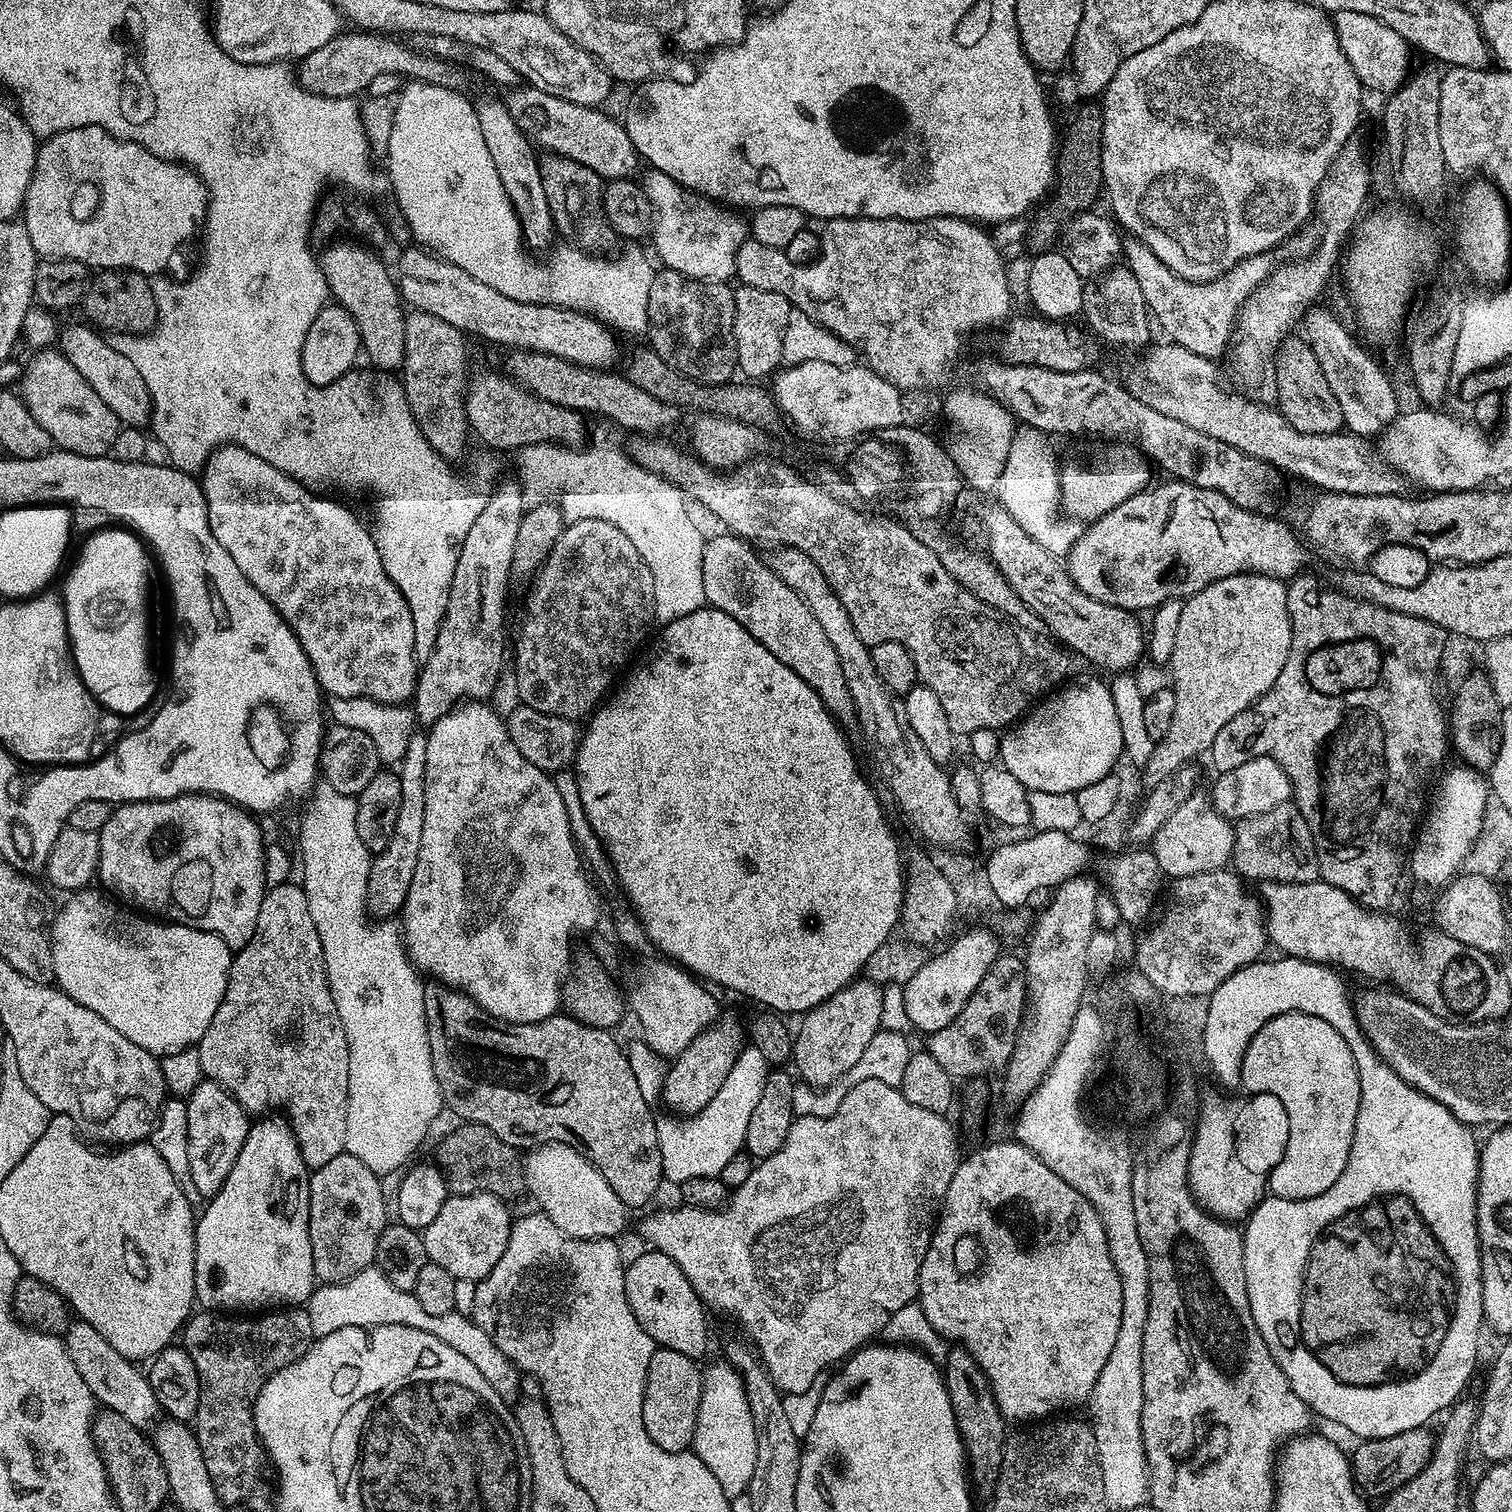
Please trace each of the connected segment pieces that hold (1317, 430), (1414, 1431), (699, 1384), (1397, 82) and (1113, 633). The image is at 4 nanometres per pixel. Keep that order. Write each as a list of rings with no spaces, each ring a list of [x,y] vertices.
[[[1296,334],[1285,339],[1276,351],[1276,373],[1278,411],[1294,430],[1302,430],[1302,434],[1330,434],[1344,428],[1342,406],[1338,406],[1338,398],[1334,398],[1334,390],[1330,390],[1330,382],[1326,382],[1326,374],[1322,374],[1322,366],[1318,366],[1318,358],[1314,358],[1314,350],[1307,339],[1299,340]]]
[[[1427,1427],[1408,1428],[1402,1434],[1377,1436],[1357,1443],[1360,1445],[1354,1450],[1351,1449],[1350,1459],[1352,1475],[1359,1491],[1369,1497],[1383,1497],[1417,1476],[1432,1461],[1432,1451],[1436,1448],[1436,1436],[1428,1431]]]
[[[657,1347],[656,1353],[650,1358],[642,1398],[642,1426],[646,1426],[646,1434],[650,1434],[650,1442],[654,1442],[654,1446],[662,1446],[662,1450],[667,1452],[687,1452],[691,1449],[704,1389],[704,1378],[700,1366],[686,1354],[678,1354],[678,1350],[669,1348]]]
[[[1346,10],[1335,13],[1334,27],[1340,48],[1365,89],[1373,88],[1376,92],[1391,94],[1404,85],[1410,75],[1410,46],[1393,28],[1386,26],[1386,22],[1370,18],[1370,14],[1354,14],[1354,10]]]
[[[1088,596],[1088,614],[1084,616],[1084,622],[1048,624],[1048,631],[1052,636],[1057,636],[1055,639],[1065,649],[1073,653],[1076,651],[1078,655],[1109,668],[1109,673],[1124,674],[1146,656],[1146,632],[1145,629],[1140,629],[1140,624],[1136,620],[1139,619],[1124,608],[1115,608]]]

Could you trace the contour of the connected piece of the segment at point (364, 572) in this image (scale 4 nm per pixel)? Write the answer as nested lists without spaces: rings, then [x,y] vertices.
[[[226,444],[216,449],[208,457],[202,469],[202,487],[208,521],[212,533],[226,550],[230,550],[230,558],[238,565],[238,570],[246,574],[246,578],[260,592],[263,588],[286,588],[302,576],[302,568],[310,556],[320,556],[330,550],[338,550],[338,554],[348,554],[348,566],[358,566],[358,580],[346,580],[346,600],[342,608],[342,616],[336,624],[288,624],[290,630],[298,638],[306,658],[310,658],[310,666],[316,675],[316,681],[329,697],[358,698],[365,696],[376,700],[379,704],[404,704],[413,699],[418,675],[418,661],[415,654],[414,618],[410,614],[410,606],[406,598],[394,586],[394,582],[386,574],[382,566],[380,551],[376,545],[375,535],[344,505],[336,500],[327,500],[324,496],[315,496],[292,476],[282,470],[270,466],[258,454],[250,454],[237,444]]]

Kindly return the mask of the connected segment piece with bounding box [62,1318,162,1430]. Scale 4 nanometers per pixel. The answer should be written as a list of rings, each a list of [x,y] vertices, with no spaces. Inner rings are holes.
[[[79,1318],[73,1319],[62,1339],[70,1354],[70,1362],[74,1362],[78,1374],[82,1374],[82,1382],[86,1382],[93,1396],[105,1409],[120,1414],[133,1429],[147,1430],[152,1423],[157,1423],[156,1415],[161,1415],[162,1409],[147,1375],[143,1371],[139,1372],[136,1369],[139,1367],[133,1361],[118,1354],[118,1350],[114,1350],[114,1346],[110,1346],[110,1342],[106,1342],[106,1338],[94,1330],[94,1326]]]

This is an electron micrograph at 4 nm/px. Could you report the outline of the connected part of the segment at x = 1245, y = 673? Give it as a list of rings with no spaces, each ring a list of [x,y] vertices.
[[[1240,572],[1237,576],[1227,576],[1221,580],[1216,580],[1210,586],[1206,586],[1206,590],[1187,597],[1182,603],[1182,614],[1178,618],[1178,635],[1174,637],[1174,654],[1170,661],[1170,669],[1172,668],[1170,687],[1176,699],[1174,702],[1174,722],[1170,722],[1170,730],[1166,732],[1164,737],[1156,741],[1150,758],[1142,766],[1145,785],[1148,788],[1158,786],[1158,782],[1170,778],[1170,774],[1174,774],[1185,764],[1193,763],[1197,759],[1195,756],[1200,756],[1203,752],[1205,755],[1211,749],[1214,738],[1218,738],[1218,730],[1222,730],[1222,726],[1226,726],[1226,722],[1230,722],[1238,714],[1242,714],[1247,708],[1252,707],[1261,696],[1270,690],[1270,686],[1274,686],[1274,682],[1278,682],[1278,674],[1282,674],[1282,666],[1286,666],[1286,658],[1290,654],[1291,645],[1292,623],[1288,613],[1288,584],[1283,580],[1275,580],[1272,576],[1259,576],[1257,572]]]

